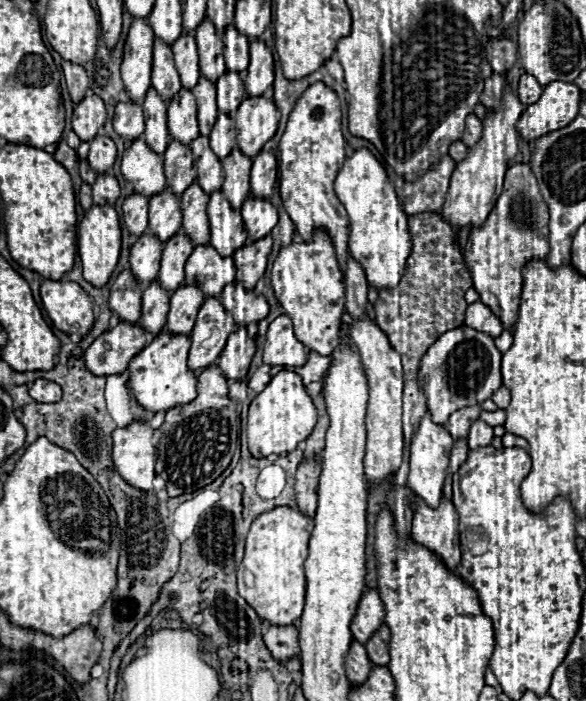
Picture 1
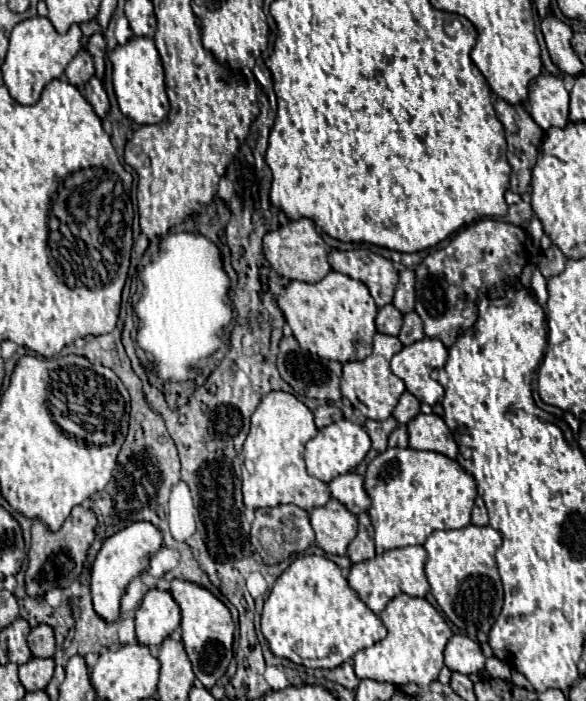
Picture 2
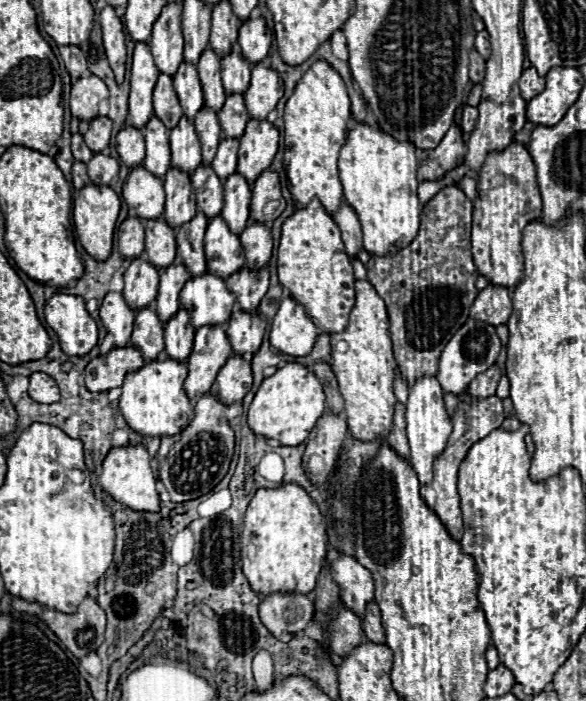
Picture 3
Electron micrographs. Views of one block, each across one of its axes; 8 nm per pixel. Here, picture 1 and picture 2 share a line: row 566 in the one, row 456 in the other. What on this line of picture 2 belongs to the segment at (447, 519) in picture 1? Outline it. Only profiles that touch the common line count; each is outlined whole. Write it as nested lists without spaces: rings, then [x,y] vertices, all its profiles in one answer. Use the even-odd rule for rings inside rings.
[[[418,414],[408,422],[410,448],[414,450],[432,450],[440,452],[448,458],[456,458],[458,446],[444,424],[444,420],[436,414]]]

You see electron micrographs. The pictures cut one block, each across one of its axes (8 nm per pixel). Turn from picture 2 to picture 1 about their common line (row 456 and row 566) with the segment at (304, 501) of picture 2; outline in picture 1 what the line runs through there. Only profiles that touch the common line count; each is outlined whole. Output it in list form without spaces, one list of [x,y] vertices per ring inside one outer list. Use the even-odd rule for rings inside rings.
[[[276,506],[256,516],[250,526],[244,562],[240,564],[242,574],[238,574],[238,590],[242,598],[258,612],[258,616],[270,624],[296,624],[302,616],[306,596],[304,560],[308,556],[308,540],[312,528],[314,518],[290,506]]]

